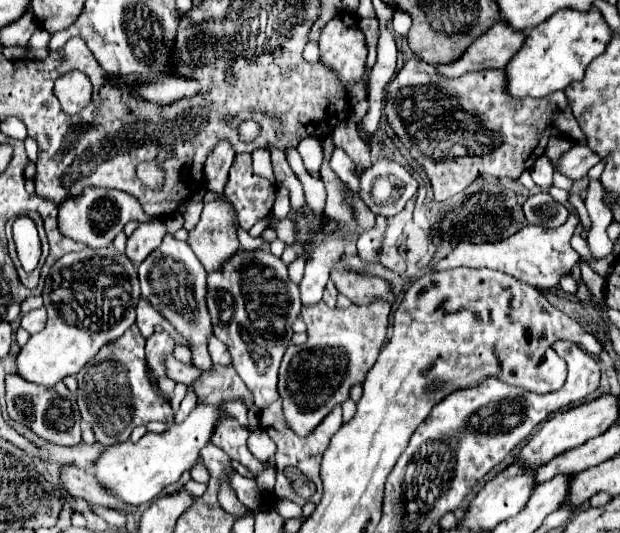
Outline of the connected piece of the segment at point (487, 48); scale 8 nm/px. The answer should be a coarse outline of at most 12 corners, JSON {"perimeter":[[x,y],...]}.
{"perimeter":[[493,24],[461,58],[435,64],[447,78],[503,70],[523,44],[523,32]]}

